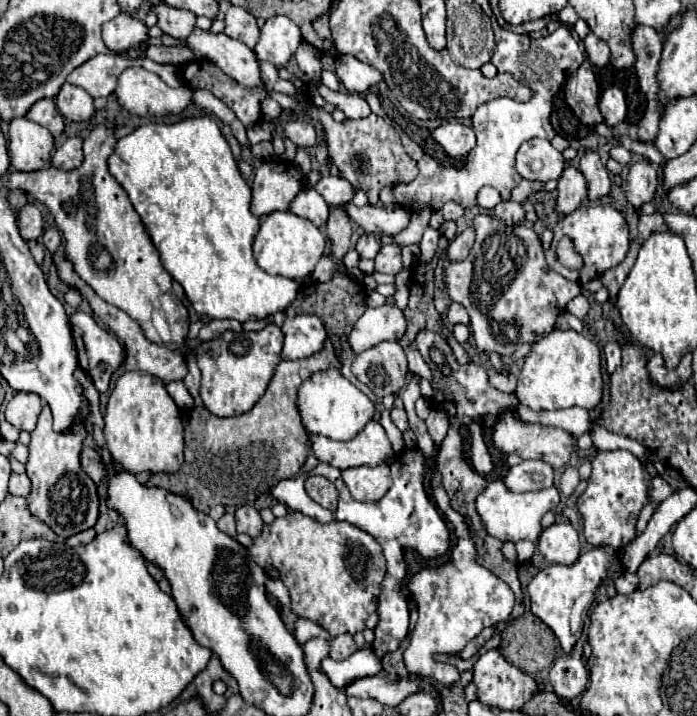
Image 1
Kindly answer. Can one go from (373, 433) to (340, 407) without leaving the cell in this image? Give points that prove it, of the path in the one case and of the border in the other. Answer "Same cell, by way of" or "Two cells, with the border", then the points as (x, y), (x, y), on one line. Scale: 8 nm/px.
Two cells, with the border (310, 435), (322, 435), (335, 441), (350, 441), (364, 429), (364, 426), (370, 420), (375, 418)

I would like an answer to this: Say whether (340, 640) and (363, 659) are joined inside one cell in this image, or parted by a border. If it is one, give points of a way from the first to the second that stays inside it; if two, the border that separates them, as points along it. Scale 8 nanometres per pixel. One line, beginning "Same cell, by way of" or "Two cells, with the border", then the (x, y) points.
Two cells, with the border (328, 656), (335, 661), (342, 661), (348, 659), (358, 649)

